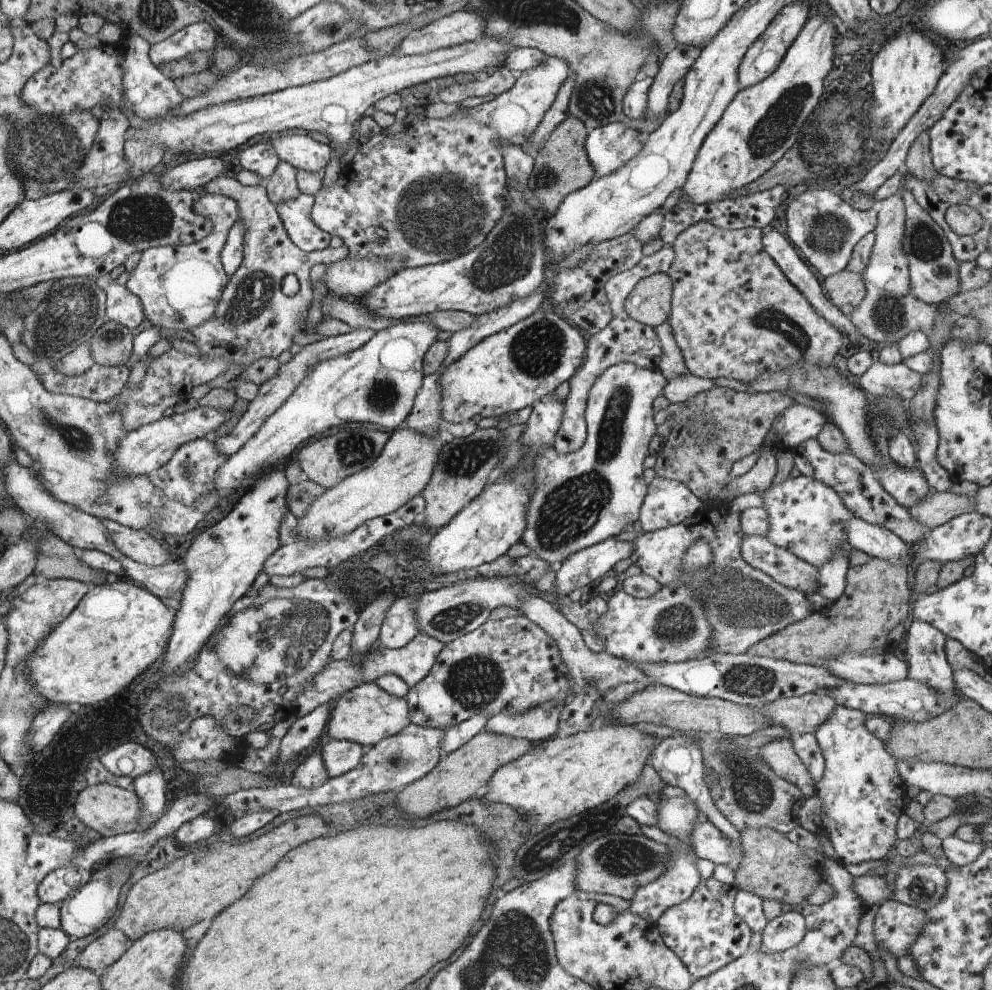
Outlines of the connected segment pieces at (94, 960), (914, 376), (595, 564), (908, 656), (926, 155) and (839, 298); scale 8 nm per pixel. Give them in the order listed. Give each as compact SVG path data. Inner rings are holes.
M112 927L84 949L77 958L76 966L101 974L112 966L132 943L124 932Z
M877 358L870 368L861 374L861 389L869 397L893 394L909 403L922 386L922 375L910 370L906 364L884 364Z
M615 537L592 545L578 553L570 554L562 562L554 583L555 598L569 598L570 592L592 584L608 574L616 562L634 554L632 541L616 540Z
M911 619L908 624L908 635L906 638L905 661L908 666L908 678L920 680L934 688L935 694L942 698L952 698L956 691L953 670L950 668L944 650L946 637L935 626L924 622L924 620Z
M922 132L913 141L910 150L908 150L903 169L912 176L920 178L920 180L934 180L938 175L934 170L927 132Z
M846 269L825 278L823 284L826 296L834 303L834 306L849 316L866 296L866 287L862 275Z

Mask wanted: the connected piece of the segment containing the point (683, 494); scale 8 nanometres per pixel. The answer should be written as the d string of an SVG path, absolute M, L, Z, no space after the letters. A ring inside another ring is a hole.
M655 476L650 483L640 514L641 528L655 531L693 517L705 504L686 483Z

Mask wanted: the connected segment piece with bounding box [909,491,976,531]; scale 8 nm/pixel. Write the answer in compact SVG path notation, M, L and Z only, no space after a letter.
M933 491L920 504L916 504L909 510L922 526L926 526L931 531L961 514L974 512L976 510L974 497L973 495L951 493L951 491Z

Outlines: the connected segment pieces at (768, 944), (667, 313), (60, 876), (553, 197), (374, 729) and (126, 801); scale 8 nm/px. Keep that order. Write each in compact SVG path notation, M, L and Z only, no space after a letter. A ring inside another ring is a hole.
M784 911L770 920L761 932L762 948L766 952L779 953L798 946L806 936L806 924L802 913Z
M668 273L642 278L625 300L630 318L640 324L656 327L672 316L673 279Z
M69 865L50 872L38 886L37 895L42 903L60 904L66 897L73 895L91 878L91 872Z
M569 115L548 136L534 158L534 166L528 179L528 188L534 192L534 196L546 208L547 214L555 214L561 206L561 202L578 189L584 189L586 185L596 178L593 163L586 156L585 142L586 126L580 118Z
M375 682L357 686L335 701L334 709L330 712L328 734L330 738L354 741L360 746L369 748L378 744L382 739L398 734L413 722L408 714L406 697L396 698L382 690Z
M109 783L88 785L79 792L74 806L75 816L83 822L88 829L96 830L102 837L113 837L136 831L141 806L138 795L133 790L120 786L112 786Z

